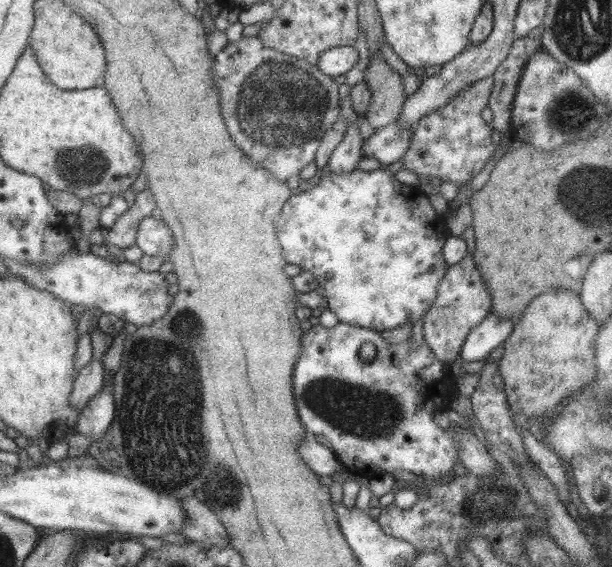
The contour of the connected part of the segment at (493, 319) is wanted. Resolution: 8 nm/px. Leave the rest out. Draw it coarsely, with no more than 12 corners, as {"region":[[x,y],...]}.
{"region":[[489,312],[466,335],[458,361],[486,361],[512,319]]}

